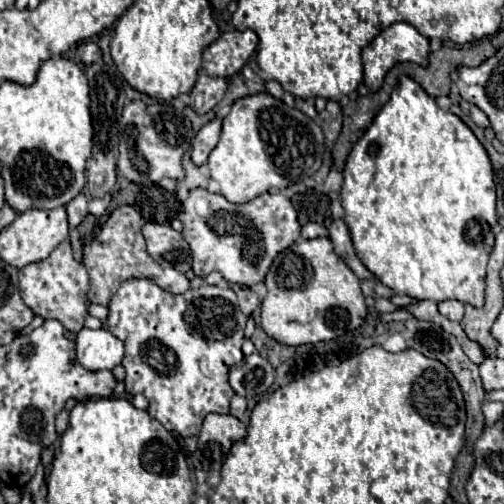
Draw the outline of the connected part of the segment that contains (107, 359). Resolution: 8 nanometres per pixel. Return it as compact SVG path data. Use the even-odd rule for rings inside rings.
M83 327L77 333L75 345L77 361L89 371L111 371L123 359L123 341L107 329L93 331Z

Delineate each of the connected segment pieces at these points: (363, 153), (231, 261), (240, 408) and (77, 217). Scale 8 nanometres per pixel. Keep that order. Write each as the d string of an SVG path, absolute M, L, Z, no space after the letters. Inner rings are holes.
M399 77L399 85L393 89L391 99L387 105L377 113L371 127L363 133L363 137L353 145L347 163L345 163L345 223L351 231L353 245L357 251L357 257L361 263L389 289L393 289L397 295L409 295L415 299L431 299L435 303L457 299L461 303L469 303L473 307L481 307L485 301L485 267L489 253L493 249L493 231L491 227L497 225L497 211L495 211L495 181L493 181L493 169L491 161L487 157L487 151L479 143L479 139L473 135L473 131L453 113L443 111L411 77Z
M191 189L189 197L181 203L179 209L179 221L183 223L183 239L191 247L191 257L193 257L193 271L199 277L209 275L211 271L219 271L227 281L239 283L243 287L253 287L265 279L265 273L269 271L271 261L275 255L283 249L287 249L297 237L299 237L299 221L297 213L281 191L267 191L255 197L253 201L247 203L229 203L223 195L219 193L209 193L207 189Z
M233 395L231 397L231 415L237 417L237 419L243 419L245 411L247 411L247 399L239 397L239 395Z
M77 195L73 201L67 203L67 217L69 217L69 227L77 227L85 217L87 217L87 199L85 195Z

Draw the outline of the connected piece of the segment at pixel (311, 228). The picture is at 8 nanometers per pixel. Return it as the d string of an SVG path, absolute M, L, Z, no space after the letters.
M309 222L301 227L301 237L303 239L314 239L326 235L328 235L327 229L316 222Z

